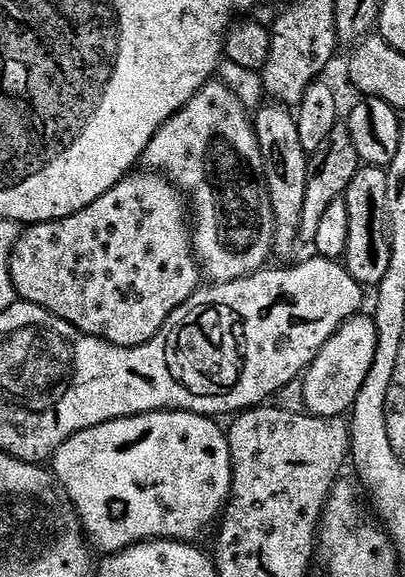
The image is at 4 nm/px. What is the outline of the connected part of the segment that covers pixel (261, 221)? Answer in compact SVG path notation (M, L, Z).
M209 81L181 111L174 113L172 117L167 119L158 129L158 133L154 133L150 145L146 145L142 163L143 166L148 166L145 168L149 172L159 173L169 183L175 183L186 196L187 202L190 204L190 219L194 224L192 227L192 250L196 252L196 261L200 264L205 280L212 283L225 283L226 281L234 281L247 275L253 275L255 271L265 270L267 263L264 262L270 257L273 258L274 255L272 250L272 242L274 241L274 209L270 201L270 189L266 185L266 169L262 161L262 149L258 145L258 137L256 136L253 120L250 118L250 112L243 107L241 101L231 92L231 89L226 84L221 81Z

